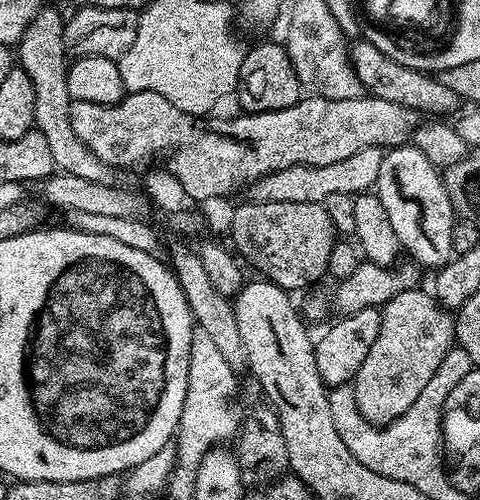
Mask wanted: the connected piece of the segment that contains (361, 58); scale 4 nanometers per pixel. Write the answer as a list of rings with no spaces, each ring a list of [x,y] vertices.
[[[360,38],[355,42],[350,44],[349,58],[361,85],[370,94],[376,95],[378,99],[393,101],[397,105],[405,105],[425,115],[427,113],[429,115],[426,116],[429,117],[447,117],[450,111],[460,110],[459,95],[453,93],[453,89],[441,85],[441,81],[434,74],[409,69],[409,65],[401,65],[393,61],[393,57],[385,57],[385,53],[381,53],[381,49],[377,49],[377,45],[373,45],[368,39]]]

